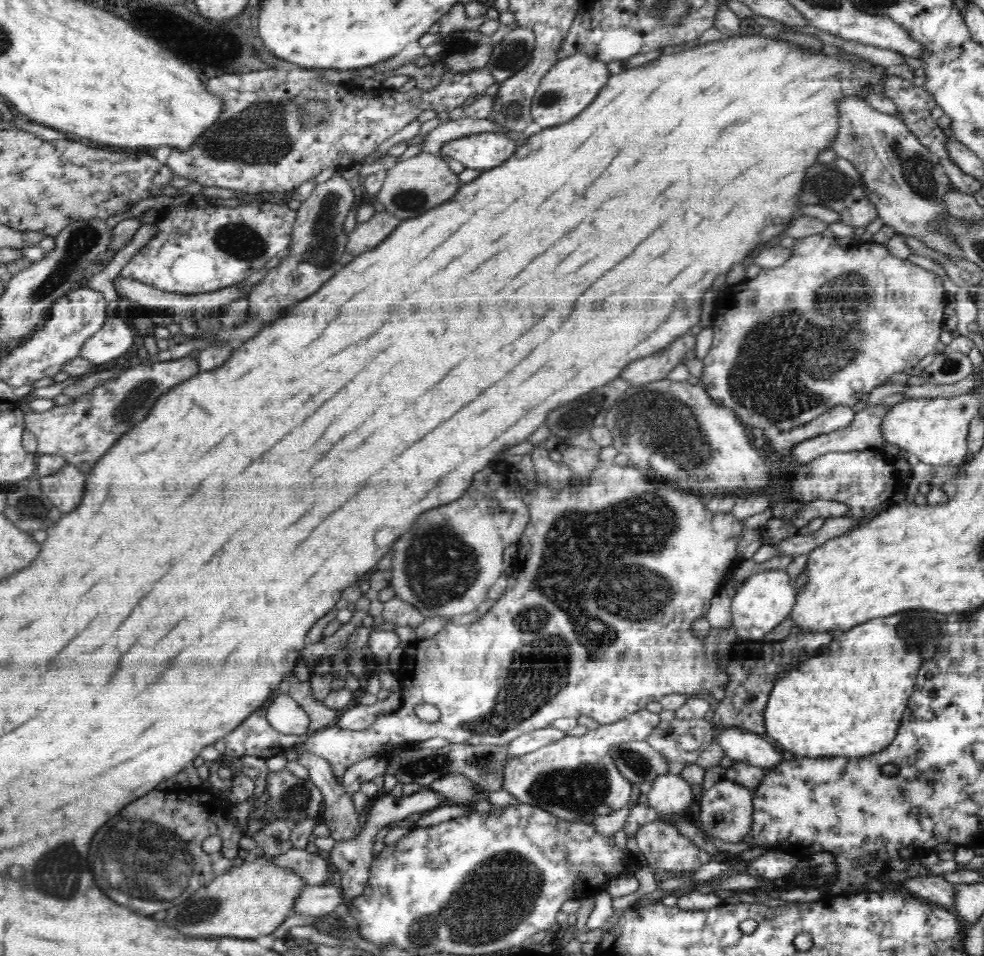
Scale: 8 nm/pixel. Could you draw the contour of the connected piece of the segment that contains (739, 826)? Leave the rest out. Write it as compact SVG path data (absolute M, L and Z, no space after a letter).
M724 778L700 794L695 823L698 824L700 830L705 832L705 834L712 835L718 840L724 840L724 842L736 844L736 842L741 842L749 834L753 823L752 813L752 790Z

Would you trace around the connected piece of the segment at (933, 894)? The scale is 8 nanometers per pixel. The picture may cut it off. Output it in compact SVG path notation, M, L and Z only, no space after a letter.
M940 874L908 878L902 884L908 893L916 894L918 898L932 900L933 904L953 910L953 886L955 884L944 880Z

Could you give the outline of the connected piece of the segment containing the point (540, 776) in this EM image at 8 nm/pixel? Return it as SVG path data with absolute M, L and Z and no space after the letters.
M645 708L630 715L616 723L600 725L596 730L590 730L582 736L566 735L561 740L542 746L533 752L512 757L504 771L502 789L519 802L548 811L558 819L584 822L588 823L588 826L592 826L596 816L606 816L624 808L628 805L632 794L632 782L619 771L610 752L620 743L645 741L652 729L661 723L658 713Z

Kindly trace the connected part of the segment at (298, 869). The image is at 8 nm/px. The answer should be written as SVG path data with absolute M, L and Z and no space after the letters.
M292 847L288 852L280 854L280 856L267 856L266 854L255 855L250 853L247 857L248 860L255 859L256 857L272 857L276 865L292 869L296 875L302 877L307 884L322 886L328 883L330 878L330 868L328 861L320 856L315 856L314 853L306 851L306 849L299 849Z

